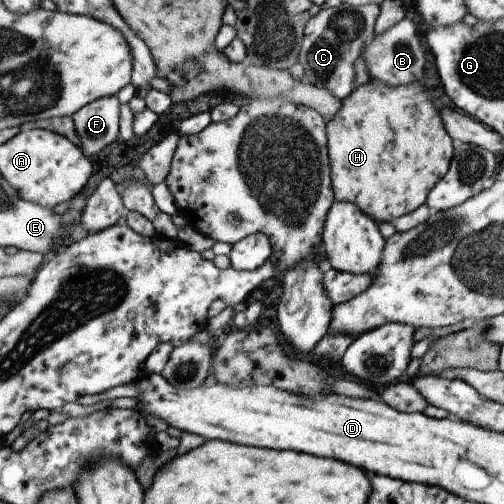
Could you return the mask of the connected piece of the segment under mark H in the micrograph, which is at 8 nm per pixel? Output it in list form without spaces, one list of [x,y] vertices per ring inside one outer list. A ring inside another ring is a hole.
[[[370,79],[341,100],[335,116],[325,122],[333,202],[354,204],[379,223],[393,223],[425,202],[429,189],[447,172],[455,144],[445,132],[438,110],[433,108],[432,96],[427,96],[425,89],[422,82],[390,87]]]

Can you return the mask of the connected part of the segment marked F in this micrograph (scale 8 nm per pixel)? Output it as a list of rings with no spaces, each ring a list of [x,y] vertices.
[[[116,95],[101,97],[70,116],[78,136],[77,144],[85,156],[99,152],[118,138],[119,105]]]

